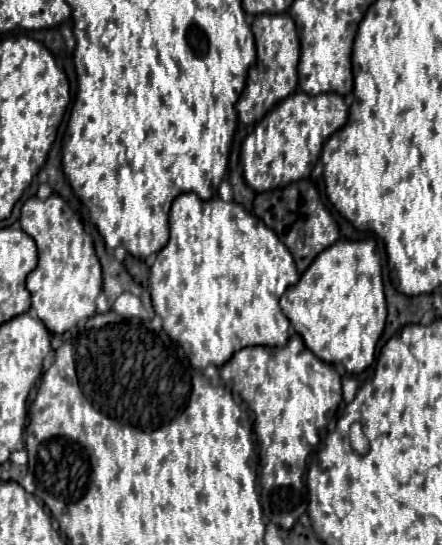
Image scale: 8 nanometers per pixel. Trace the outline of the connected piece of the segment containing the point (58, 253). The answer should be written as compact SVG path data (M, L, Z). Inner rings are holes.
M52 193L48 199L30 197L20 211L20 227L38 245L38 265L26 278L32 307L52 333L64 333L74 323L96 313L96 297L102 291L102 269L94 251L92 237L84 231L80 217L66 201Z

